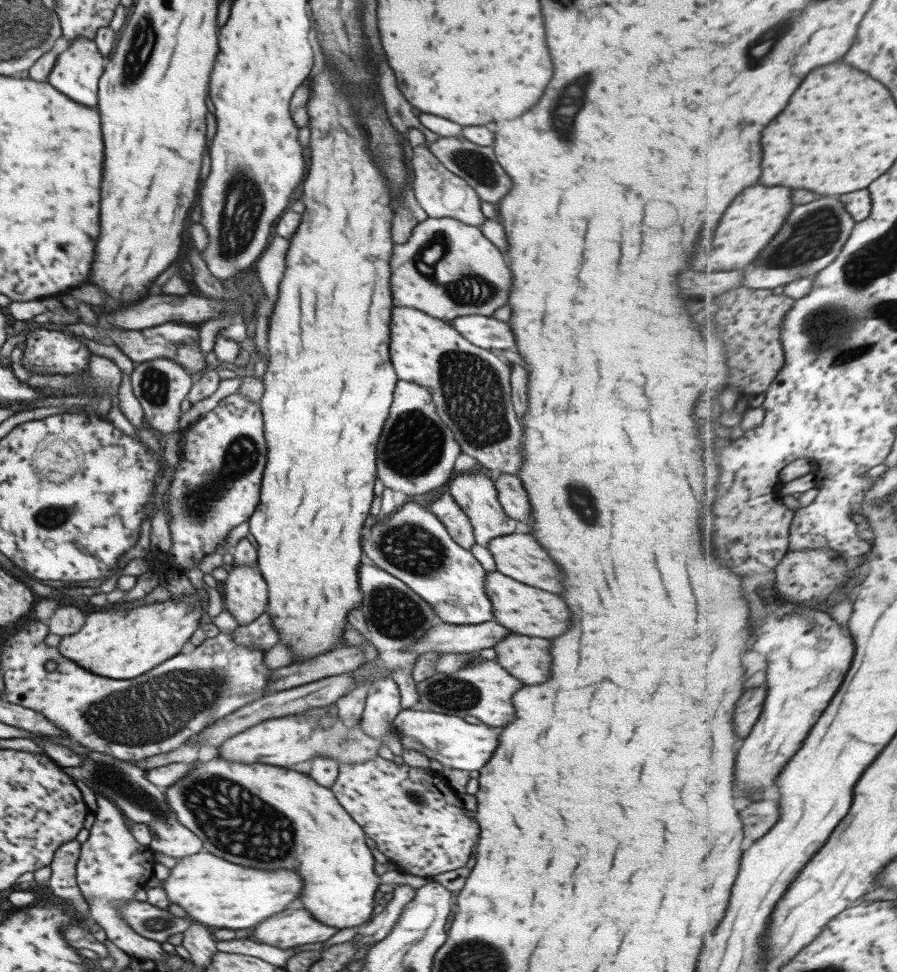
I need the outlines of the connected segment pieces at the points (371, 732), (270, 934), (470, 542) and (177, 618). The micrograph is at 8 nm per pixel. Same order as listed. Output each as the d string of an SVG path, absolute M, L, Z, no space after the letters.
M382 677L372 682L361 717L362 728L366 736L372 738L372 740L380 740L382 744L392 750L394 755L402 755L405 750L403 745L400 744L400 739L396 737L397 732L392 728L392 721L401 709L401 694L399 693L399 686L394 682L394 679Z
M290 906L258 924L254 936L260 944L294 950L305 944L324 943L337 931L312 916L308 909Z
M449 492L438 495L436 500L428 505L431 511L436 513L438 520L444 524L454 542L468 550L474 546L476 543L474 528L466 513L459 508Z
M161 568L161 570L163 573L161 584L172 596L192 595L198 602L186 604L174 598L166 602L144 604L132 610L122 608L116 612L90 613L84 626L76 634L62 636L57 647L61 655L98 676L128 680L151 671L180 653L192 633L202 626L201 618L205 614L202 611L202 596L188 579L187 572L180 572L178 569Z

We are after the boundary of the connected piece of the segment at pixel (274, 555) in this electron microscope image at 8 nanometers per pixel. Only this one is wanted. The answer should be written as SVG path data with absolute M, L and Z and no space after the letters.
M328 63L324 64L321 68L321 73L311 78L309 82L309 99L307 102L308 108L308 117L310 117L309 123L307 124L310 129L310 168L308 168L308 174L306 174L306 180L302 182L302 202L304 202L304 206L306 206L306 210L304 210L304 214L302 214L302 222L298 225L298 228L293 232L293 235L289 238L289 247L288 247L288 256L286 256L286 268L284 271L284 276L279 284L278 296L274 305L273 312L269 317L269 327L268 327L268 348L269 348L269 361L267 364L267 369L265 374L263 375L263 383L264 383L264 394L261 398L261 411L263 412L264 419L264 432L265 439L267 444L267 462L265 465L265 470L262 474L261 481L261 492L260 492L260 504L255 509L255 511L248 518L248 524L250 525L250 534L256 538L256 542L259 544L257 551L257 564L259 566L260 572L264 577L265 583L268 585L268 607L266 608L277 628L278 634L280 635L279 641L284 642L284 644L289 644L292 647L292 650L296 654L296 660L293 663L301 663L307 661L308 659L314 658L315 656L324 654L326 651L331 651L332 648L339 648L343 644L343 632L345 631L345 624L348 623L346 617L348 616L348 612L352 609L361 609L362 608L362 593L360 593L360 587L358 582L358 569L360 562L360 555L362 554L362 529L365 527L366 516L368 516L369 510L371 508L374 495L374 485L376 482L376 458L377 458L377 444L382 434L383 429L385 428L386 419L389 418L389 412L391 404L393 403L394 391L396 383L399 381L397 377L395 368L393 367L393 362L391 361L391 356L389 353L389 346L391 343L390 338L390 312L392 312L392 290L391 288L391 264L390 264L390 256L392 256L392 248L395 248L395 242L392 242L391 239L391 228L392 228L392 219L394 218L394 211L392 208L393 198L391 197L391 188L387 183L387 178L385 174L381 171L381 166L377 163L375 156L369 151L369 134L363 129L363 124L358 122L358 118L356 118L356 114L352 114L353 104L345 91L345 86L339 77L339 72L331 67Z

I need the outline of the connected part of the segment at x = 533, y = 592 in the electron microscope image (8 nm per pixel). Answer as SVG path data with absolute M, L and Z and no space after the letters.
M487 572L484 588L486 595L494 607L494 620L516 634L556 638L568 630L568 608L556 594L546 594L539 588L534 588L518 580L514 580L501 572Z

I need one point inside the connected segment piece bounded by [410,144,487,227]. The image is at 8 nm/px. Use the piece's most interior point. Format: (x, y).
(441, 193)

